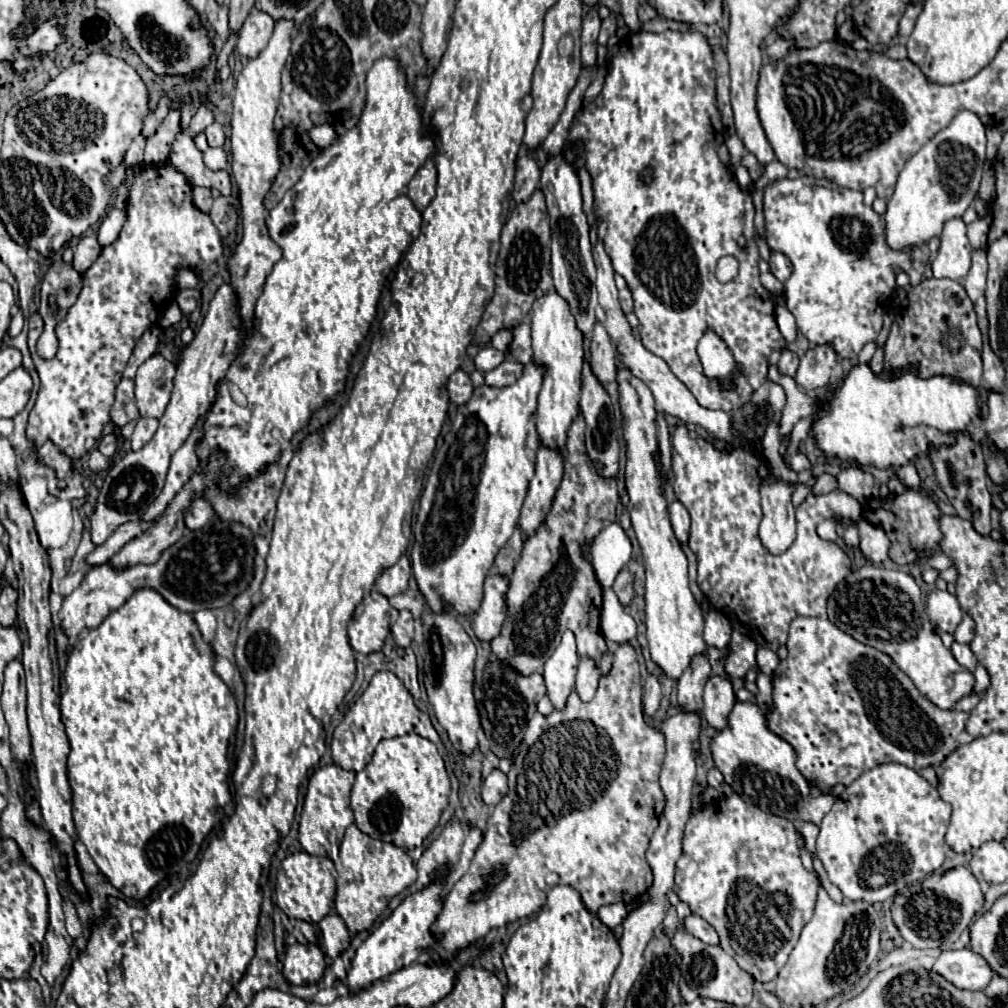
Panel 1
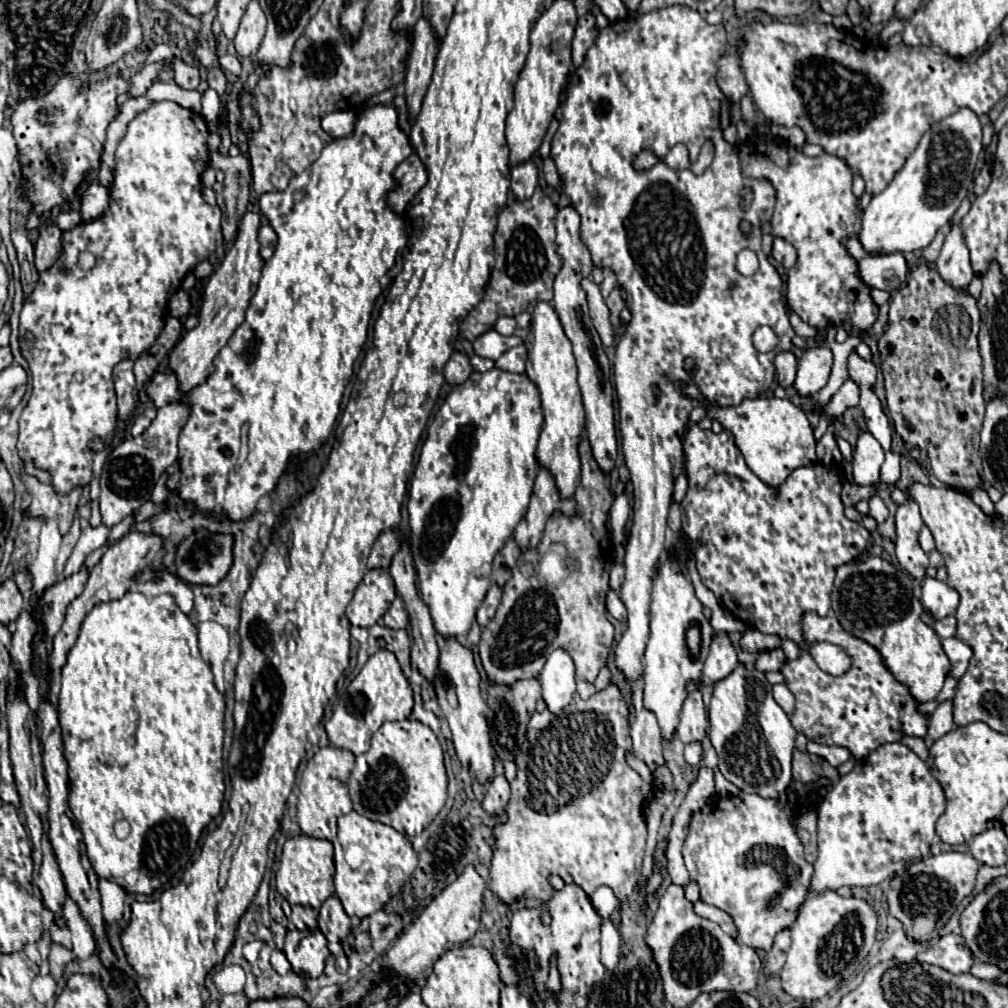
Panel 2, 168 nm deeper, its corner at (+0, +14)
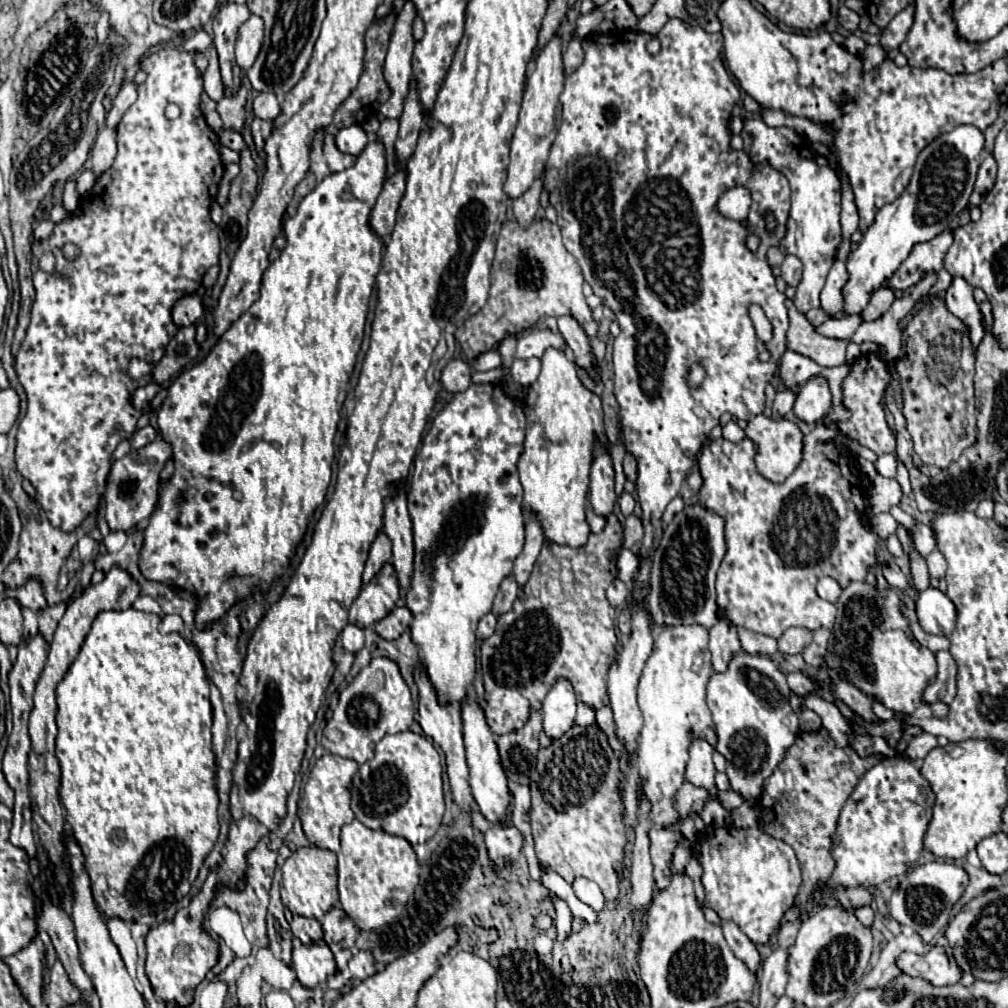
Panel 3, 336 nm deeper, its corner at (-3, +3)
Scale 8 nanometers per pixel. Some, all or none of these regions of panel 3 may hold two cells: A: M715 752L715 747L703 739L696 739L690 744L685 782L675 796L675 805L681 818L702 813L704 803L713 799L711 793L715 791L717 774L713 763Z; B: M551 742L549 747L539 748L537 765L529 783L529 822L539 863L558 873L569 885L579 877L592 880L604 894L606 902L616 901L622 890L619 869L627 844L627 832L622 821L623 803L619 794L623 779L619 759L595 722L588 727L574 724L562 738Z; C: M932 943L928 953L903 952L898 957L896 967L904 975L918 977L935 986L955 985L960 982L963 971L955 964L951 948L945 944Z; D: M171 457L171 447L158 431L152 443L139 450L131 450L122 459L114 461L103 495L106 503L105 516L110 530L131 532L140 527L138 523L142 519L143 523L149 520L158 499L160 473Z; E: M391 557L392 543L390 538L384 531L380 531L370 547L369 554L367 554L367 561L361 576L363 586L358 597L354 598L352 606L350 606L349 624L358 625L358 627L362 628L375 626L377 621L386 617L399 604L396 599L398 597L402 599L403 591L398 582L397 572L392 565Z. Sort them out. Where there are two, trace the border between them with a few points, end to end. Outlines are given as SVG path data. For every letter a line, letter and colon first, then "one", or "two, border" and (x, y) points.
A: two, border (685, 782), (689, 781), (711, 792)
B: one
C: one
D: one
E: two, border (390, 562), (387, 561), (363, 586)

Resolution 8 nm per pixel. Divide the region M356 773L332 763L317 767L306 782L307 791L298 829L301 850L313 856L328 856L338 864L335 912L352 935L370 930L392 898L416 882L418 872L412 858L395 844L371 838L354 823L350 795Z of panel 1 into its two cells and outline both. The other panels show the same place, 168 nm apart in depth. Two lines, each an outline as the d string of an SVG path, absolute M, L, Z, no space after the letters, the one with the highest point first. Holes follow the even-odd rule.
M332 763L317 767L306 782L307 791L298 829L298 843L301 850L313 856L328 856L334 864L339 864L339 846L343 841L347 827L354 824L354 815L350 807L350 795L356 773L344 770Z
M354 824L347 827L339 846L335 912L352 935L370 930L392 898L416 882L418 872L412 858L395 844L371 838Z

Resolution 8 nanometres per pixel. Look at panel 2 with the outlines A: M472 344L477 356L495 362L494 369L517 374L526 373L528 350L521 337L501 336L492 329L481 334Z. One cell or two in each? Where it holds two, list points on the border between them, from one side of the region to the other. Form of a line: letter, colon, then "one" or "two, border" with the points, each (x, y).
A: two, border (523, 343), (521, 342), (507, 349), (493, 360)

